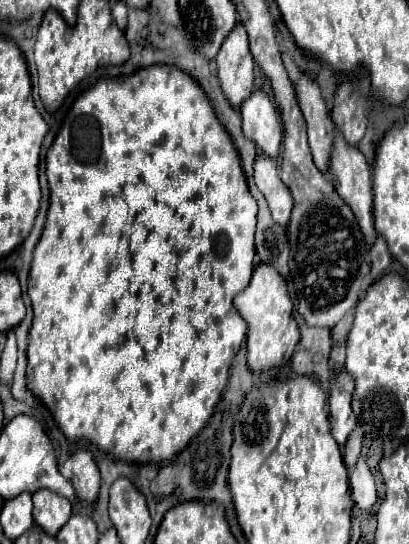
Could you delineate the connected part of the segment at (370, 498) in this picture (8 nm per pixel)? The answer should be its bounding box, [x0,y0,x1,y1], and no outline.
[349,459,377,511]

